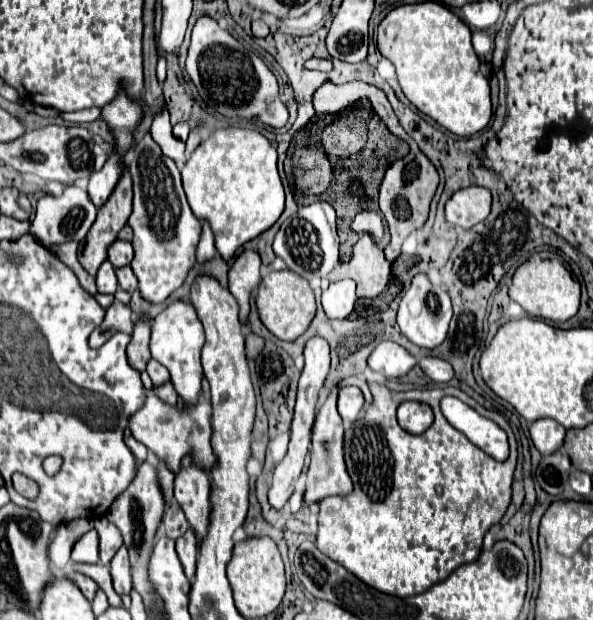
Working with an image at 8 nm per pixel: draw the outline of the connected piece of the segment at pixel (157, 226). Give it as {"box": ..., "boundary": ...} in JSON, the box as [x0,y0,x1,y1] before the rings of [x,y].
{"box":[127,133,201,303],"boundary":[[[147,133],[133,149],[127,161],[133,177],[133,213],[129,225],[135,233],[135,257],[131,269],[139,279],[139,293],[149,303],[163,303],[179,289],[195,265],[195,253],[201,239],[201,223],[193,217],[181,187],[181,175],[175,163],[165,157]]]}

